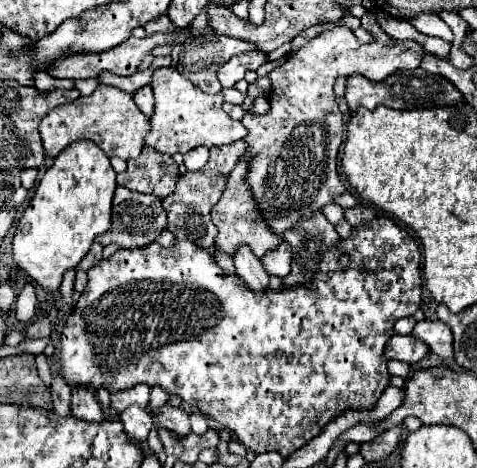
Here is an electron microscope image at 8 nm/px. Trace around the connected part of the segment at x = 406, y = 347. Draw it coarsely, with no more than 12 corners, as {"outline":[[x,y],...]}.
{"outline":[[391,336],[387,360],[419,362],[427,344],[413,336]]}

